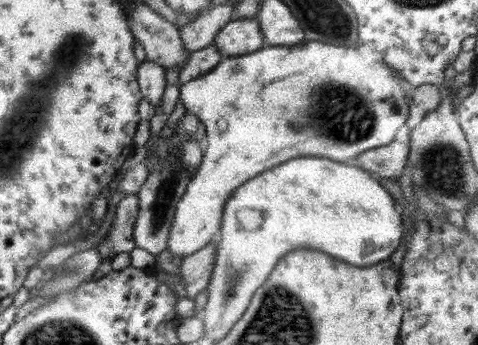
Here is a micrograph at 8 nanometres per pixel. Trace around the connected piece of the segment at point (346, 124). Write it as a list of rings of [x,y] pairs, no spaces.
[[[305,39],[295,47],[267,47],[241,56],[225,56],[211,71],[189,81],[180,82],[180,103],[185,106],[189,113],[197,116],[203,122],[206,133],[202,163],[186,185],[185,193],[177,202],[166,249],[169,249],[177,257],[185,257],[199,251],[202,247],[207,246],[209,242],[217,242],[221,235],[220,225],[222,224],[223,210],[233,190],[248,179],[253,179],[256,175],[275,167],[275,165],[281,165],[281,163],[285,163],[289,159],[295,159],[295,157],[323,157],[343,163],[351,157],[357,157],[359,153],[387,145],[396,138],[397,131],[407,123],[411,100],[407,98],[407,92],[401,86],[402,78],[393,70],[393,67],[389,67],[389,63],[383,59],[383,53],[379,53],[375,49],[375,43],[358,40],[357,46],[343,47],[341,45],[341,47],[337,47]]]

